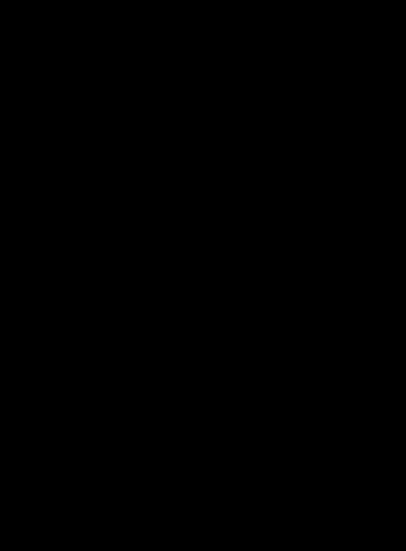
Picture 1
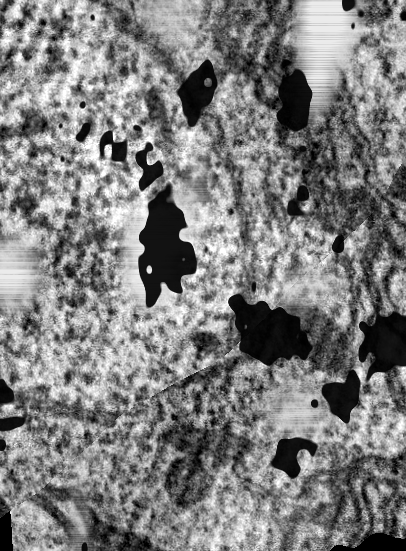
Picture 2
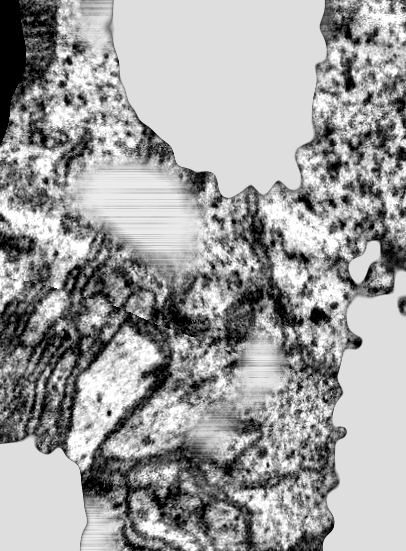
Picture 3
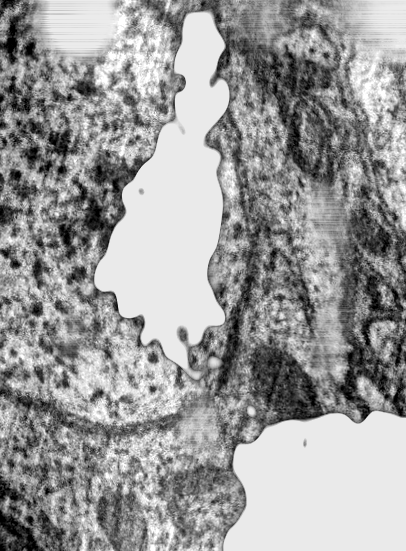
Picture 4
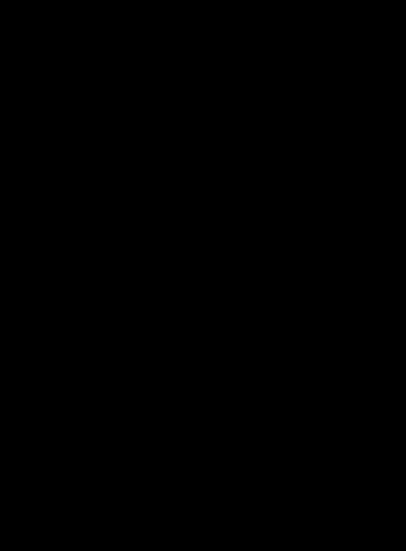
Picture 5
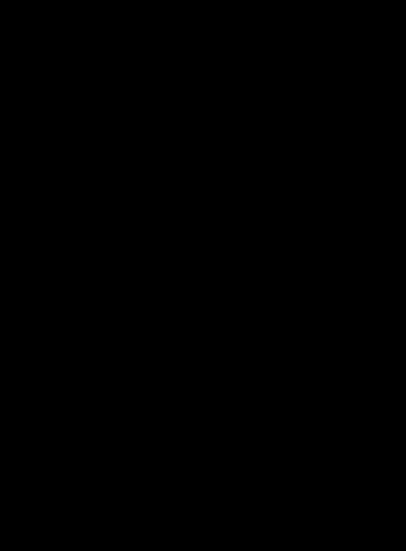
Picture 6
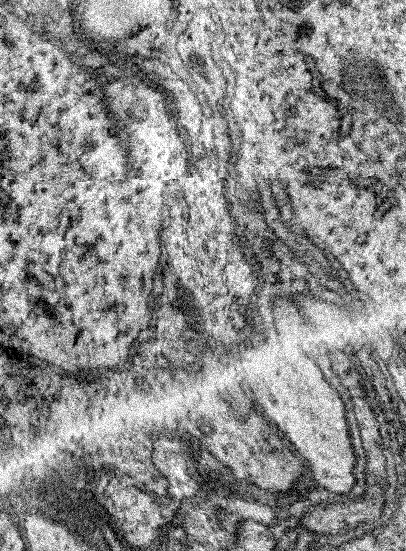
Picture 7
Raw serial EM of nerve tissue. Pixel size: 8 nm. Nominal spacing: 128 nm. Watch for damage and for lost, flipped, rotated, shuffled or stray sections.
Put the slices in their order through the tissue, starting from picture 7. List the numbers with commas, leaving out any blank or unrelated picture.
7, 3, 2, 4

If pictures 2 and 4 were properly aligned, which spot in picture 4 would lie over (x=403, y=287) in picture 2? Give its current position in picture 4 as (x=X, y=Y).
(x=365, y=331)

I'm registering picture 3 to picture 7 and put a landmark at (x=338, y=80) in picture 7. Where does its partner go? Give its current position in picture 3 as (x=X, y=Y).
(x=56, y=56)

